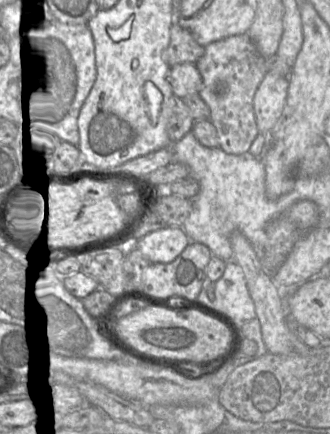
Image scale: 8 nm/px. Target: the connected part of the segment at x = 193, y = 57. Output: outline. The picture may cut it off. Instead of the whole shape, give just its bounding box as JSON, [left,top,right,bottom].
[162,18,204,67]

